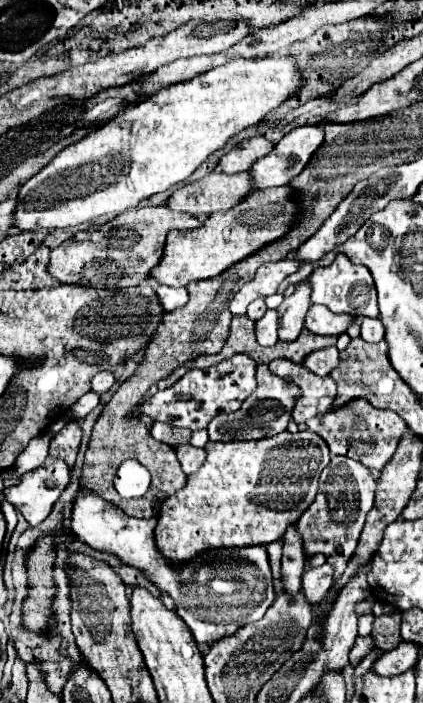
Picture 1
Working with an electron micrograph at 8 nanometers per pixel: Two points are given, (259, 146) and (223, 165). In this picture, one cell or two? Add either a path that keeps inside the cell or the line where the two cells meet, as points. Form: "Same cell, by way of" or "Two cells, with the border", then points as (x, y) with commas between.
Same cell, by way of (242, 161)

